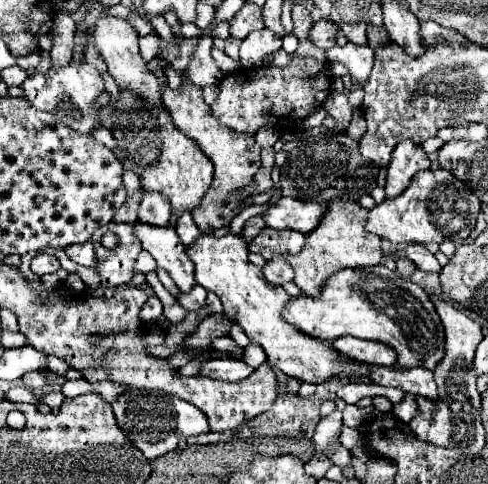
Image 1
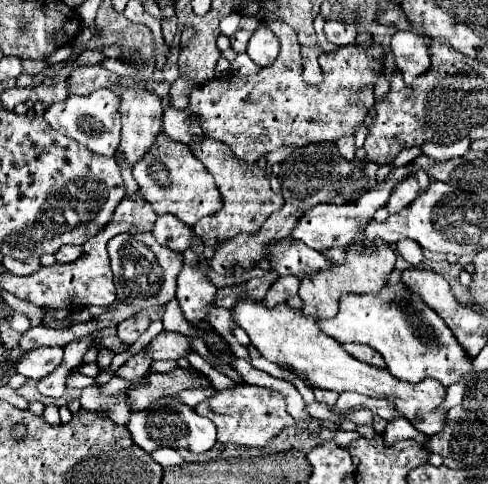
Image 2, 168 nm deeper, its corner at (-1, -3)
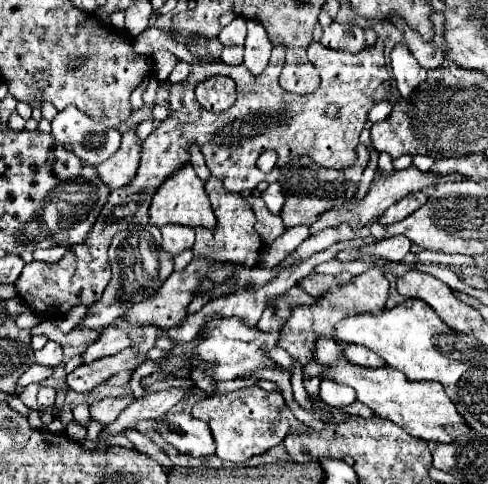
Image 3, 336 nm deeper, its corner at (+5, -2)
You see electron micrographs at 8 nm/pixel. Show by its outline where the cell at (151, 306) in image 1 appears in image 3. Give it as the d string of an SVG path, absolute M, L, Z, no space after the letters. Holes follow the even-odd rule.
M109 326L103 330L103 334L99 334L99 338L93 344L87 346L87 350L81 354L81 358L83 358L83 362L93 362L93 360L99 360L105 356L113 356L127 346L131 346L127 332L121 326Z

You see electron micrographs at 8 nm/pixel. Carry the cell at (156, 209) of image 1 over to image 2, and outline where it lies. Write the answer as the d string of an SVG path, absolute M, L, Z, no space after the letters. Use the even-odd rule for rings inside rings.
M157 215L157 221L153 225L153 237L173 249L173 251L185 251L189 249L189 243L191 243L191 233L193 229L183 225L183 221L179 221L177 217L171 217L171 215Z

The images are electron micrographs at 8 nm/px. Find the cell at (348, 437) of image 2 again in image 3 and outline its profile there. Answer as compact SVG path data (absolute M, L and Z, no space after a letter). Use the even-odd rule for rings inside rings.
M259 386L207 396L193 406L191 414L209 424L217 444L217 456L233 464L241 464L251 456L265 454L273 446L281 444L289 428L305 426L293 416L291 408L283 404L283 396L279 392L265 392Z

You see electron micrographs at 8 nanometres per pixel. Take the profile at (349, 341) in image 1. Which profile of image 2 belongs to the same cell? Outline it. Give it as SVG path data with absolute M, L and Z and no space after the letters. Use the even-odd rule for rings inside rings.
M345 343L343 349L345 349L349 355L353 355L355 359L363 361L363 363L369 363L369 365L373 365L373 367L385 367L383 357L381 357L375 349L367 347L367 345L361 345L361 343Z

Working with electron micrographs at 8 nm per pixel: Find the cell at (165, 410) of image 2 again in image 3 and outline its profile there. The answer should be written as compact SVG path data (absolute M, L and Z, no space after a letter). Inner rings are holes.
M173 414L171 422L157 422L163 438L171 442L179 452L189 456L211 456L215 454L215 440L205 422L193 418L191 414Z

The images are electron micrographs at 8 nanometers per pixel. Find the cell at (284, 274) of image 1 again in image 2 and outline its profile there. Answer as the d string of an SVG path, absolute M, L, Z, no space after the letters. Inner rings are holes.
M281 275L267 291L265 299L267 305L277 305L279 301L287 301L289 297L297 295L297 289L299 289L299 279L295 275Z

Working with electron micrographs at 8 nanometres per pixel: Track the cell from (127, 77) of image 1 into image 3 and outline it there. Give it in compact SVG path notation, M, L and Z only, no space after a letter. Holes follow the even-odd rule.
M133 128L131 132L123 134L121 148L109 160L105 160L95 168L97 176L109 190L123 188L133 180L139 158L141 158L141 142L137 140L135 128Z

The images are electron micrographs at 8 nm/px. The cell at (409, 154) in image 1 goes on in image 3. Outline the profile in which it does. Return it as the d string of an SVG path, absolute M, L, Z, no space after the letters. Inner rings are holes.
M415 192L413 196L405 196L405 200L399 200L397 204L389 206L381 216L379 216L379 222L383 226L389 226L389 224L395 224L399 220L403 220L405 216L413 214L415 210L419 210L423 204L427 202L427 196L421 194L421 192Z

